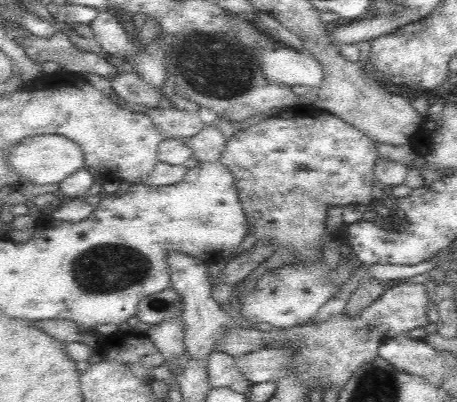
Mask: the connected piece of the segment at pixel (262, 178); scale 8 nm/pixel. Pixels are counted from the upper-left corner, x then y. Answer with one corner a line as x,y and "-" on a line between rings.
295,106
295,108
287,108
285,112
279,112
279,116
269,116
261,122
251,125
246,129
237,129
237,131
226,139
225,150
221,152
220,162
223,163
234,178
238,199
242,204
246,220
250,224
250,230
254,232
255,238
270,238
274,242
277,250
292,249
294,250
294,258
291,264
309,264
319,260
321,255
321,244
323,240
327,240
327,210
332,206
349,206
354,204
371,204
375,202
372,195
371,186
375,182
375,160
378,156
375,150
375,142
363,134
357,127
351,126
337,115
325,112
325,110
317,110
313,106

